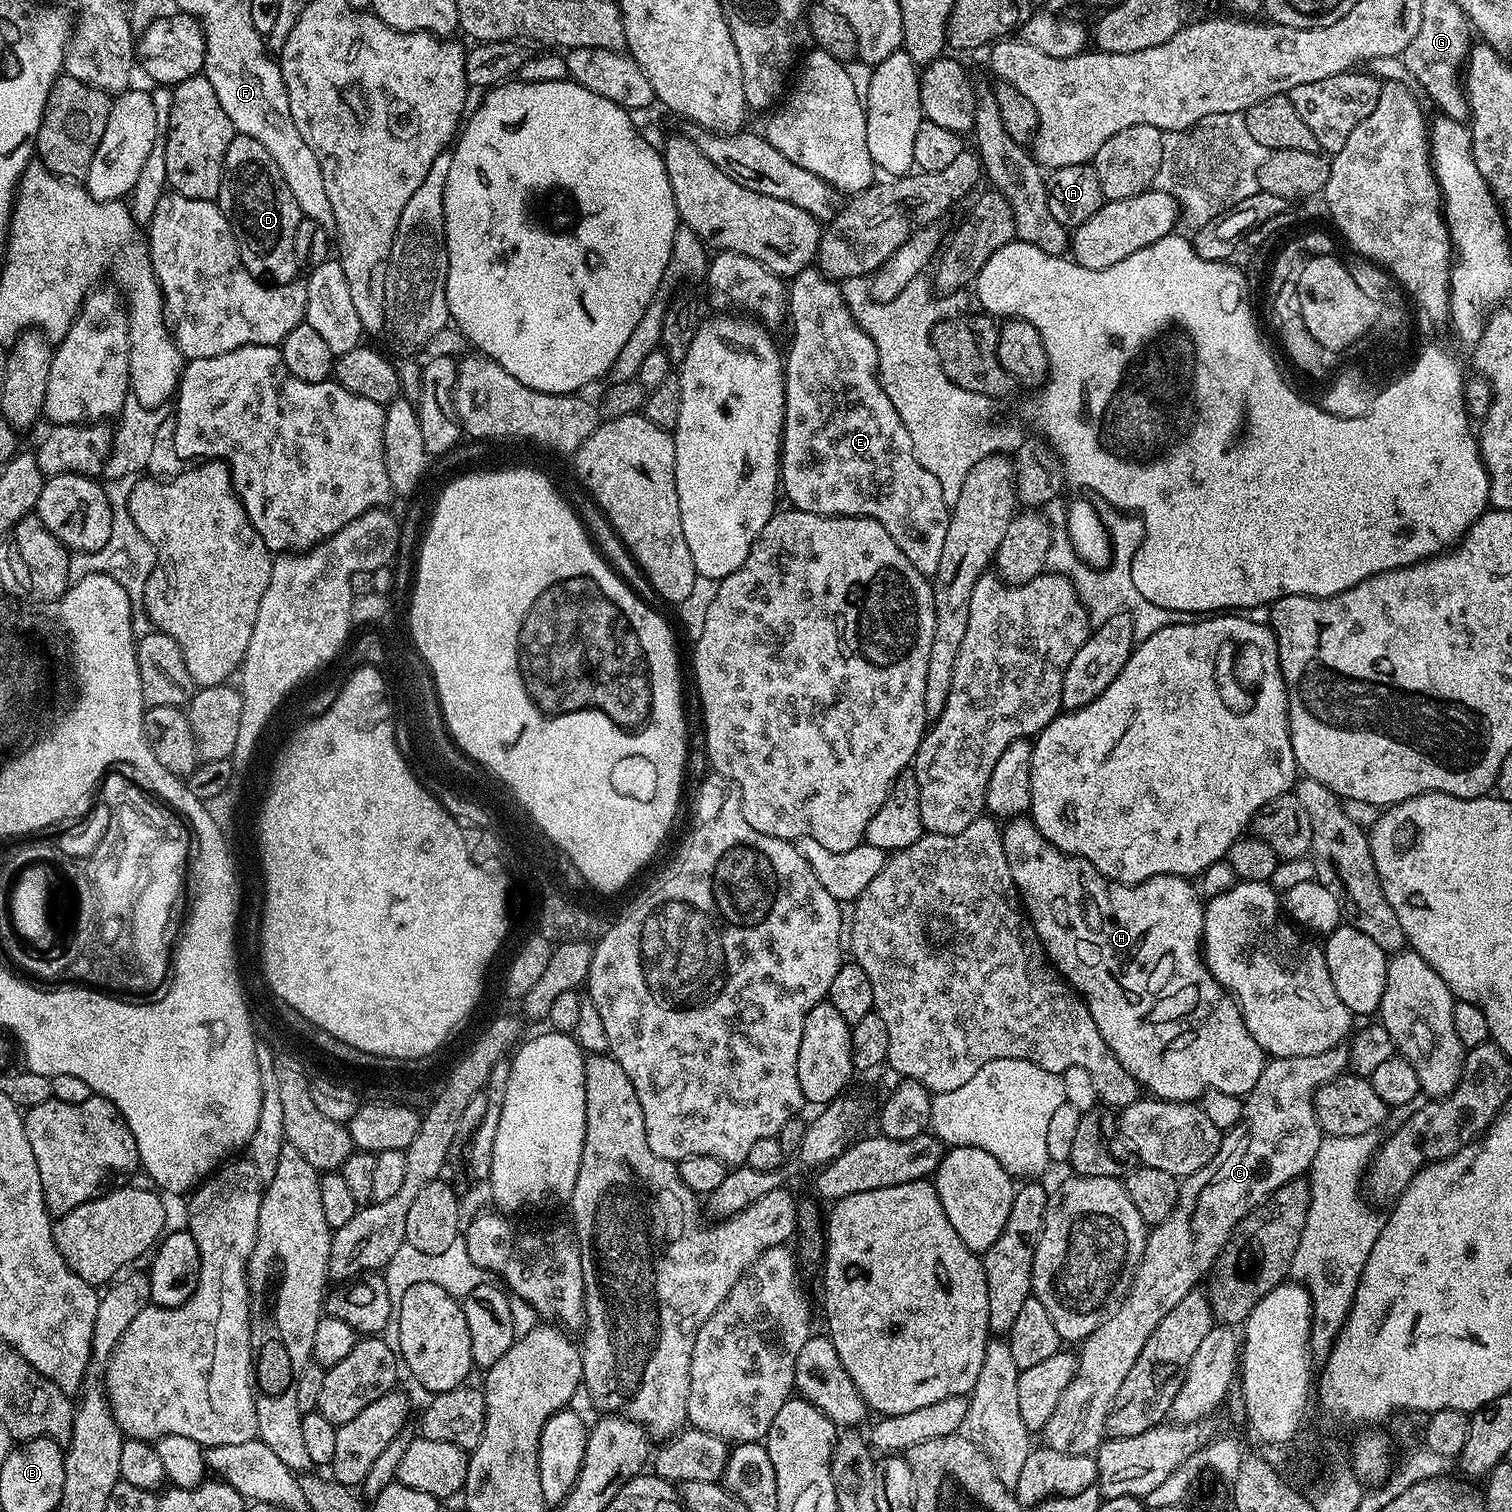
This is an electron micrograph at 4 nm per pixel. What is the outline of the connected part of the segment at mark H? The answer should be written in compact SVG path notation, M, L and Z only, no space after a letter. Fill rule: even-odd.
M1024 814L1009 819L1003 825L1000 837L1006 854L1006 862L1010 866L1010 874L1014 878L1014 886L1020 894L1021 905L1028 919L1032 921L1036 937L1040 939L1040 945L1044 947L1044 952L1056 967L1057 972L1072 985L1087 1004L1106 1046L1110 1046L1118 1062L1122 1062L1122 1066L1140 1083L1141 1089L1157 1100L1179 1100L1181 1102L1199 1101L1209 1090L1241 1098L1247 1096L1254 1082L1258 1082L1258 1074L1262 1074L1266 1054L1262 1046L1254 1042L1250 1030L1246 1030L1246 1022L1242 1018L1235 998L1224 991L1224 987L1212 977L1210 970L1204 964L1202 941L1205 901L1197 885L1183 876L1155 876L1141 884L1117 884L1107 880L1090 862L1079 858L1069 858L1063 852L1058 851L1037 830L1034 821Z

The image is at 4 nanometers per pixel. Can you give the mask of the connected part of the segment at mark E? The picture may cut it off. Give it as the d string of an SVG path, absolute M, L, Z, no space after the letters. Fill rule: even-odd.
M809 266L799 272L797 276L791 277L790 283L787 285L788 290L788 316L790 324L792 320L792 345L788 348L788 356L783 357L784 361L784 434L780 445L780 483L782 492L788 495L788 504L798 509L799 512L813 512L819 516L869 516L871 520L877 520L881 526L888 531L890 538L894 538L894 542L898 546L898 550L902 550L902 554L906 554L906 558L910 558L910 562L919 572L931 578L938 570L938 566L942 559L942 545L946 542L946 530L948 529L948 518L950 515L950 501L942 498L942 486L938 482L938 478L934 474L930 474L930 470L926 470L926 466L922 466L922 462L918 462L918 458L914 458L914 442L910 442L910 430L906 430L906 426L902 422L902 418L898 414L898 410L894 410L894 402L890 402L890 398L886 398L886 390L880 385L880 373L877 372L878 354L874 342L866 334L866 330L862 330L860 325L856 323L856 319L852 316L852 310L849 301L844 301L844 292L837 281L832 280L824 272L816 266Z

